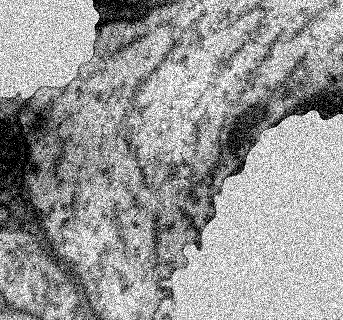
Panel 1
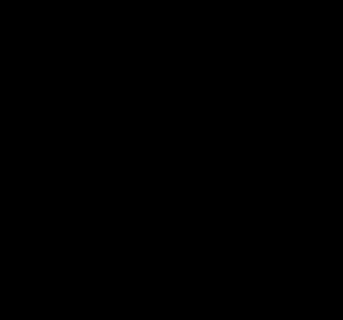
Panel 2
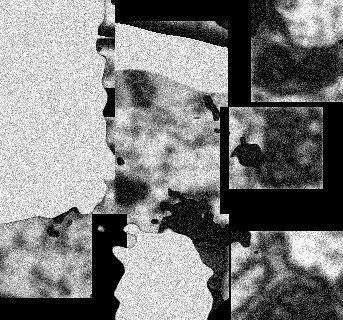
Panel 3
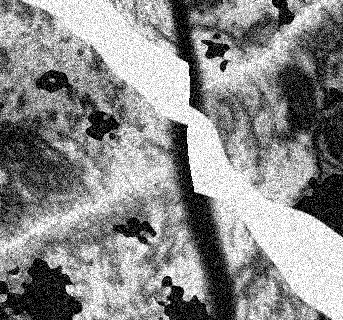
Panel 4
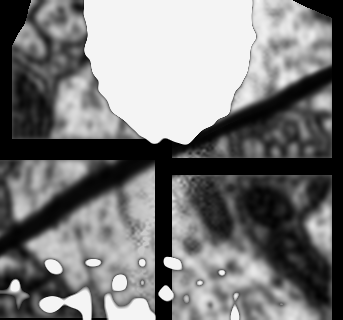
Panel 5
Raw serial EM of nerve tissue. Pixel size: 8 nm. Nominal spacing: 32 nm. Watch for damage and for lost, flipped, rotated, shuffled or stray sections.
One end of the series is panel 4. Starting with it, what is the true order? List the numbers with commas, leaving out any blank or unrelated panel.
4, 3, 1, 5

